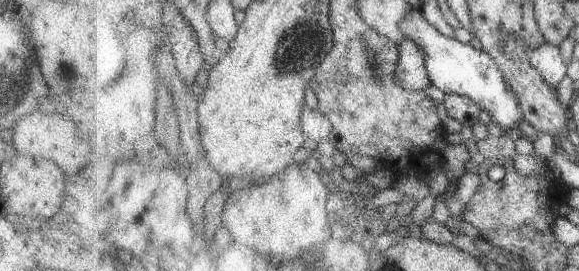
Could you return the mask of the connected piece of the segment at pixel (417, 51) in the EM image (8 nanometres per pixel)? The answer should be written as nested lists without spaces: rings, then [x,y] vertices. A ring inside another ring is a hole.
[[[414,38],[401,44],[402,57],[398,80],[412,90],[426,90],[434,85],[428,69],[428,53]]]

